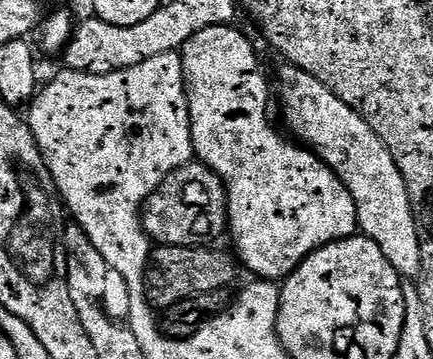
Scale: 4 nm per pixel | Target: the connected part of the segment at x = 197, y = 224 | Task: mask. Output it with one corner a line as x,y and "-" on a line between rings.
192,161
174,171
147,200
143,226
152,240
169,247
215,245
229,231
229,187
222,175
202,161

